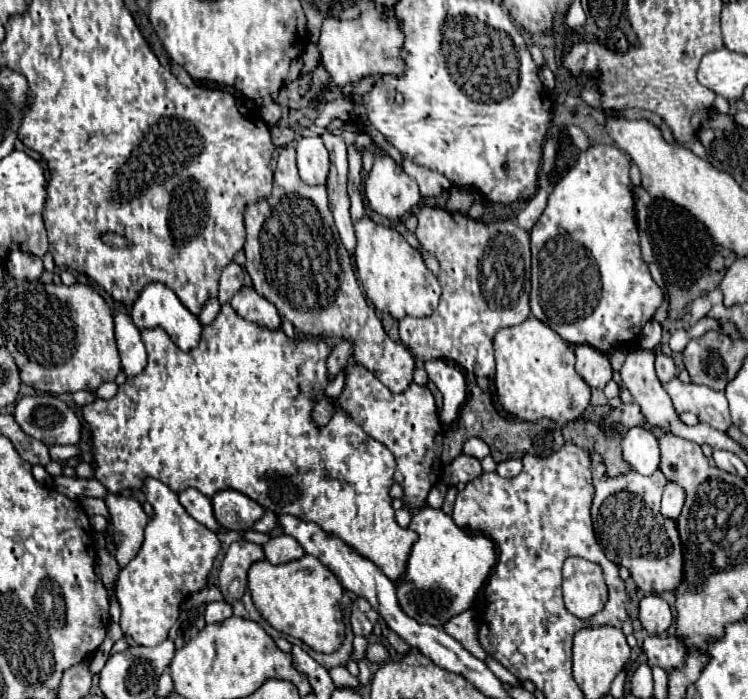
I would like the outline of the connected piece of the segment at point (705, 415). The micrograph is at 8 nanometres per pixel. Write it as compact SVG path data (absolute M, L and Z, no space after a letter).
M677 378L663 384L663 388L671 396L679 414L691 412L699 420L710 420L710 423L712 420L712 426L721 431L726 431L732 425L727 398L723 392L715 392L709 386L683 384Z

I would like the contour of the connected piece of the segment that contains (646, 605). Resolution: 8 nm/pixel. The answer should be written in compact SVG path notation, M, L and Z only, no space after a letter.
M657 594L645 596L639 604L639 622L649 634L665 634L667 628L673 624L669 604Z

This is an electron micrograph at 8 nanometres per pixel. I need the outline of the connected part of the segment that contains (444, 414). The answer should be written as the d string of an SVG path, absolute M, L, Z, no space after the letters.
M429 360L425 362L425 370L429 374L429 380L443 394L443 408L439 412L439 418L441 424L447 428L457 420L459 410L467 400L465 376L457 366L447 364L445 360Z

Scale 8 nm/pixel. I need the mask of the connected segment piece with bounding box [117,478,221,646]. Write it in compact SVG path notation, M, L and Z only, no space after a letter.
M149 478L143 486L147 502L153 506L153 518L145 526L145 540L139 554L119 572L117 600L121 606L121 630L141 646L157 646L167 638L169 628L179 618L179 606L185 596L201 590L221 550L215 532L193 520L179 504L179 496L163 482Z

